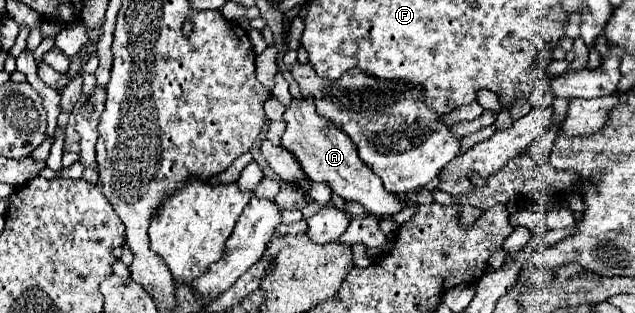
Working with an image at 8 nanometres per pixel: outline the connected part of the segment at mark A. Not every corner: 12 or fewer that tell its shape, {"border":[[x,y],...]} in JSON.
{"border":[[285,109],[281,145],[309,181],[379,219],[407,207],[351,139],[315,113]]}

